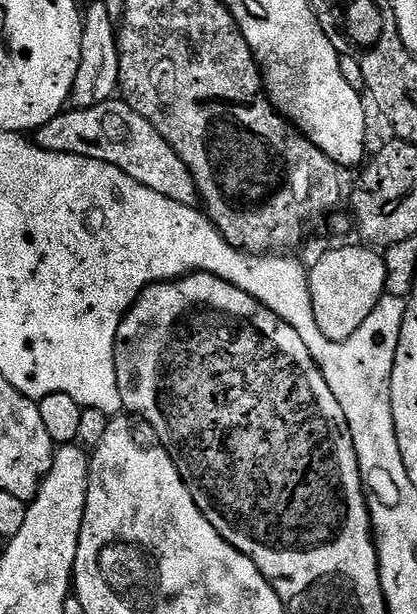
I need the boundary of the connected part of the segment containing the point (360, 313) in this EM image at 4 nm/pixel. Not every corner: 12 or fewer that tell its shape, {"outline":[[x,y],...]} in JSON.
{"outline":[[367,245],[310,264],[317,329],[340,343],[380,306],[387,263]]}

